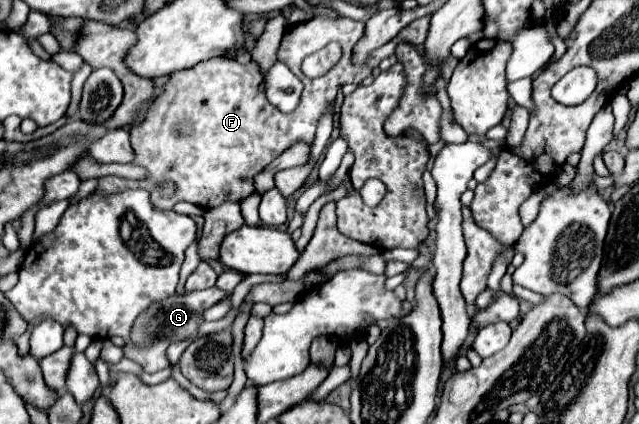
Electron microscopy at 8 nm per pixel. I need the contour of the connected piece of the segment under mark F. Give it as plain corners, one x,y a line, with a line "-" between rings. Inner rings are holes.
313,17
305,23
291,25
285,31
285,37
279,47
279,61
283,61
305,85
301,95
301,107
293,111
293,115
279,113
267,101
267,97
259,91
259,83
263,79
255,61
249,65
239,65
235,59
217,57
197,67
177,71
171,75
171,81
165,85
165,93
155,99
145,115
141,125
131,127
131,147
135,151
135,165
141,165
149,171
147,181
129,181
119,177
101,177
97,191
101,193
117,193
125,189
145,187
153,195
153,203
159,209
171,209
177,201
189,201
199,207
211,209
221,205
225,199
241,201
255,193
253,177
269,165
277,155
281,155
287,147
297,141
313,143
317,123
325,113
333,113
333,101
343,83
361,83
371,75
371,69
377,67
385,57
395,53
395,45
399,41
407,41
411,45
423,45
429,31
429,17
421,17
409,23
393,41
385,47
373,51
369,63
365,67
353,67
349,63
353,55
353,43
361,39
361,31
365,31
363,23
347,19
347,17
-
337,41
343,49
343,57
335,63
329,73
317,79
309,79
301,71
301,61
327,43
-
169,179
175,185
175,193
171,197
161,197
157,185

